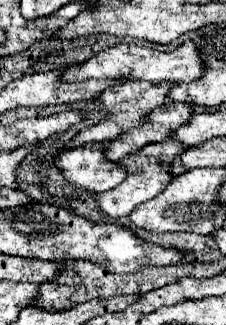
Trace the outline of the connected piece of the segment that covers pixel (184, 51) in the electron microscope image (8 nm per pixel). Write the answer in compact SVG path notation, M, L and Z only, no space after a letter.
M189 40L183 46L171 50L171 52L159 52L149 46L139 46L139 44L117 44L105 52L99 52L91 60L71 66L65 70L63 80L77 82L77 80L89 80L89 78L125 78L125 80L145 80L145 82L193 82L199 80L205 72L203 58L199 56L199 46L197 42Z

